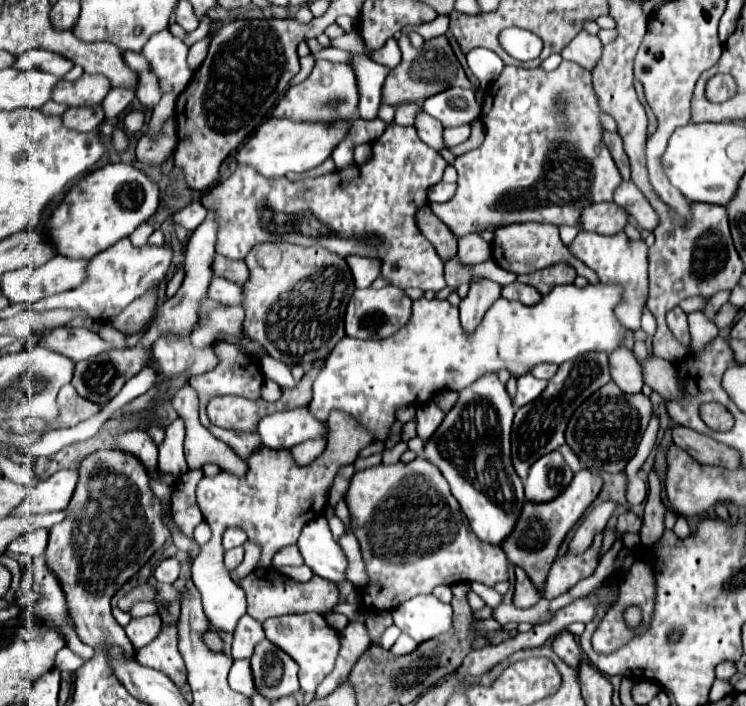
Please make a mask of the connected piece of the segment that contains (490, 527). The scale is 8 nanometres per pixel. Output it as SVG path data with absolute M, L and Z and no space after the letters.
M484 373L472 385L458 391L458 401L446 413L444 421L434 431L434 435L424 443L424 457L430 459L430 463L434 463L444 475L444 479L450 483L452 495L456 497L464 515L468 517L472 531L478 535L478 539L488 541L492 545L500 545L502 539L510 533L510 527L514 527L514 519L518 519L518 509L524 503L522 481L516 475L510 459L512 419L514 407L504 383L500 383L496 373Z

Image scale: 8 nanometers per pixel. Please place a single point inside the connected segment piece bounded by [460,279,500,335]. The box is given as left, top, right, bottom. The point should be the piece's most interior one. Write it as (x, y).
(482, 295)

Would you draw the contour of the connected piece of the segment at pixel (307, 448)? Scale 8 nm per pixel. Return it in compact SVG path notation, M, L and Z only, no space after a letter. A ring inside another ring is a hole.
M314 437L310 441L304 441L298 447L292 447L294 459L298 459L298 463L310 463L314 461L314 457L322 453L322 447L324 447L324 437Z

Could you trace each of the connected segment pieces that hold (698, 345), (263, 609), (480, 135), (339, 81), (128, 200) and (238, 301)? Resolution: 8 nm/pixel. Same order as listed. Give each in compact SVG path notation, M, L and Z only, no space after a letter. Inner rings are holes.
M700 311L690 313L688 323L690 323L690 339L692 339L690 347L694 353L704 351L708 347L708 343L718 337L718 327L712 321L708 321L704 317L704 313L700 313Z
M254 569L246 579L242 579L242 589L246 593L248 601L248 613L256 621L266 621L270 617L278 615L288 615L288 613L306 613L306 611L316 611L320 615L330 613L338 603L340 603L340 591L334 587L334 583L326 583L326 579L314 575L306 583L292 581L284 575L280 575L276 569Z
M474 121L474 123L472 123L472 135L470 135L464 143L452 147L450 151L458 157L458 155L462 155L462 153L468 153L468 151L476 149L482 141L484 141L484 125L482 125L482 121Z
M316 61L310 77L300 85L294 85L286 91L286 95L276 103L272 115L286 115L302 121L330 121L344 119L346 115L356 115L358 111L358 89L354 83L354 73L344 63Z
M108 163L84 179L80 179L64 197L60 207L52 213L48 221L50 239L58 243L62 255L80 259L94 257L106 251L120 239L130 237L130 233L148 221L160 205L160 187L144 171L126 163Z
M214 277L210 283L208 297L222 303L222 305L242 305L244 303L244 291L240 285L230 283L222 277Z

